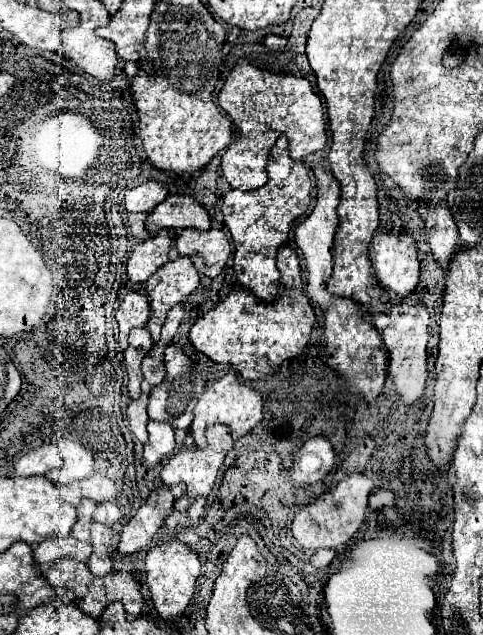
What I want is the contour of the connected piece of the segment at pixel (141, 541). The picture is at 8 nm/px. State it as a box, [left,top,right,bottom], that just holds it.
[119,486,175,554]

